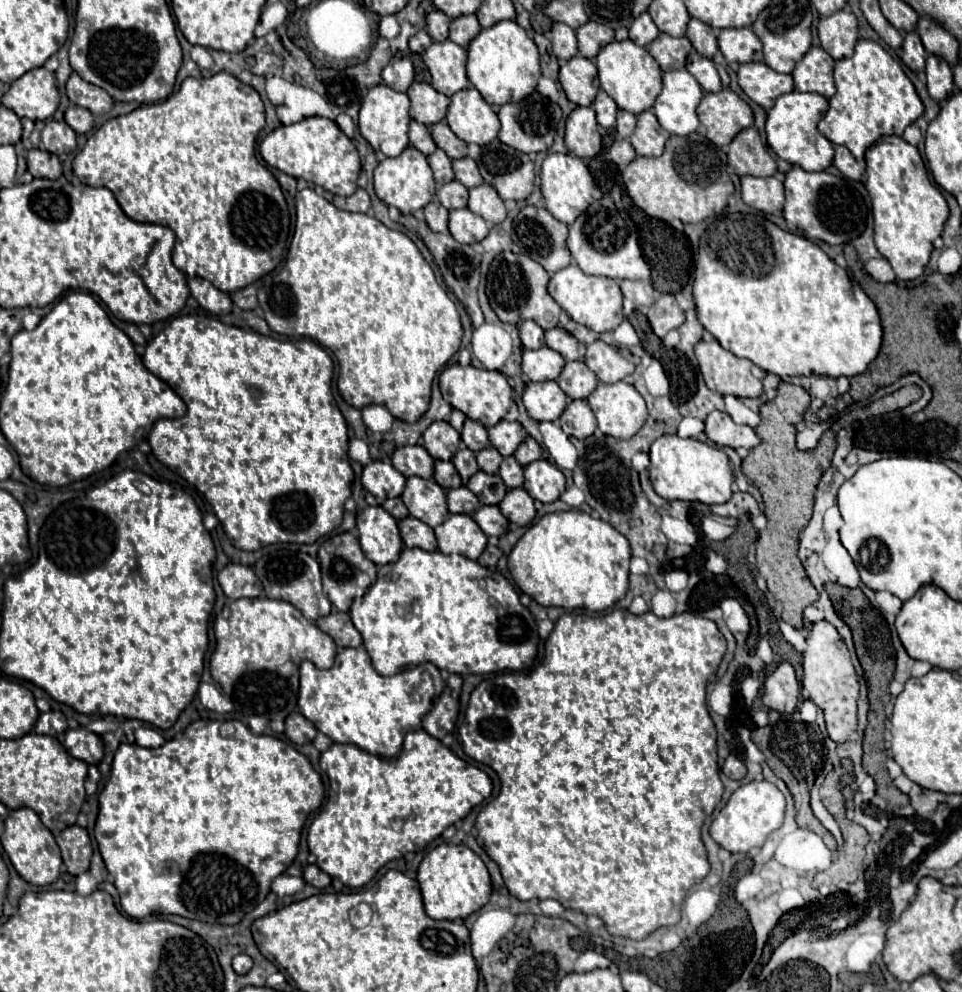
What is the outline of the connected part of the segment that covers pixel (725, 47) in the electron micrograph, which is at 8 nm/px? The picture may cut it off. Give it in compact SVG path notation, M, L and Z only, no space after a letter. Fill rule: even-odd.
M751 27L721 29L719 49L729 63L763 61L763 45Z

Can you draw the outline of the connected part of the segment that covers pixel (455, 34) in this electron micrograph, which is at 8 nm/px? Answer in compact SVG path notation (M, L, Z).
M463 15L451 21L451 29L449 29L449 39L461 47L467 47L471 43L471 39L481 31L481 25L477 21L475 15Z

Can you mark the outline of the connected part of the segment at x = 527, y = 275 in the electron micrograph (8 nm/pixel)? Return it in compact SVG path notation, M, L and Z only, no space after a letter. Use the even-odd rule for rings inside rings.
M503 251L493 259L491 269L487 273L487 297L493 311L503 323L521 323L525 319L531 319L547 331L559 325L559 313L561 313L561 307L547 293L547 283L549 283L549 273L537 261L533 261L527 255L515 255L511 251Z

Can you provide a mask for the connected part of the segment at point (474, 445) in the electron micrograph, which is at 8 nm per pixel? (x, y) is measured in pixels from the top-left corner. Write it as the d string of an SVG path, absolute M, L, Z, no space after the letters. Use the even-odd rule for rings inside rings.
M473 419L465 421L463 431L461 431L461 439L463 439L463 445L467 445L475 453L491 445L489 437L487 437L487 429L479 421L473 421Z

